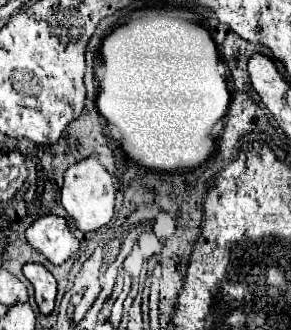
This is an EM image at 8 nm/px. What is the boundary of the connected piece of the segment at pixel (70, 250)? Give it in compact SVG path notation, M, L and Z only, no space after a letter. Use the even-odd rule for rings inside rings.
M55 214L37 218L27 228L27 240L55 266L61 266L79 250L79 240L73 236L67 220Z

